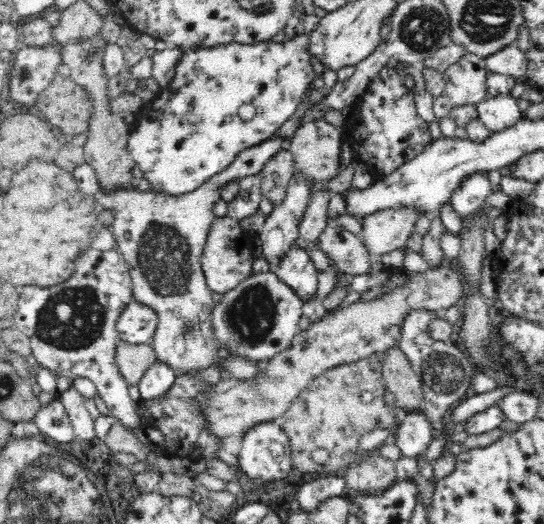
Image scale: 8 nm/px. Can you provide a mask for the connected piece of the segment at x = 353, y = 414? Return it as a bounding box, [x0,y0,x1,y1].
[282,352,397,477]

